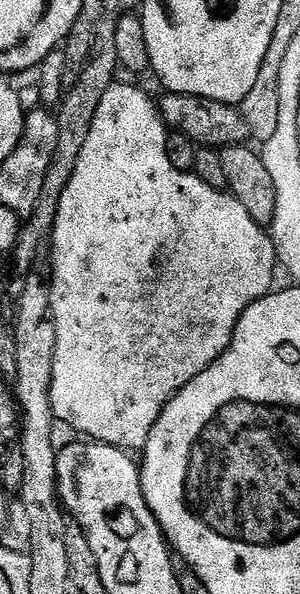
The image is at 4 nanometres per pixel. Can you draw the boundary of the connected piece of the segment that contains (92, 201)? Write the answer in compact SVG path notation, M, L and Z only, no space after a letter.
M114 81L107 89L107 93L103 93L103 97L99 101L99 105L95 109L95 117L91 121L91 129L85 135L83 145L79 149L79 157L75 161L75 169L71 173L71 177L67 181L67 185L63 189L63 193L59 197L59 205L57 206L57 216L53 222L53 230L51 232L51 247L53 243L53 287L51 283L51 320L55 331L55 345L54 357L51 360L53 372L48 372L47 382L49 385L50 405L52 407L52 414L54 420L66 423L69 427L74 427L78 431L78 436L88 437L90 440L98 443L106 443L112 447L119 447L122 449L130 449L129 447L137 447L137 449L144 448L145 443L149 439L151 429L157 424L157 419L161 415L161 410L173 400L174 395L178 391L182 391L185 386L191 382L195 377L199 377L199 373L203 373L203 369L207 369L225 350L233 336L235 325L239 321L239 317L255 302L256 299L261 299L267 294L270 294L273 283L273 263L278 262L277 252L275 250L275 243L268 234L263 232L262 224L256 223L251 217L251 213L247 213L247 209L241 202L238 201L231 193L226 193L224 190L216 191L209 183L204 183L203 180L197 176L197 173L190 173L188 171L180 171L175 169L175 165L171 165L171 161L167 161L167 153L165 152L165 137L167 128L161 122L161 113L156 102L149 100L149 95L145 91L140 91L137 87L132 87L129 83L121 83L121 81Z

